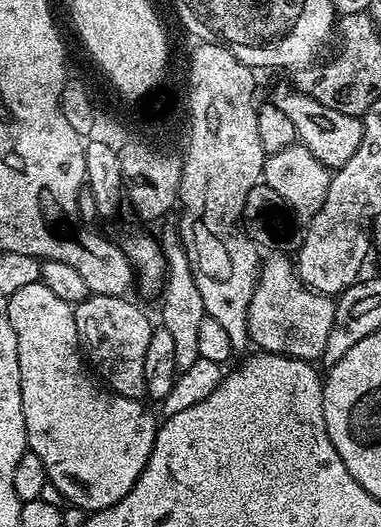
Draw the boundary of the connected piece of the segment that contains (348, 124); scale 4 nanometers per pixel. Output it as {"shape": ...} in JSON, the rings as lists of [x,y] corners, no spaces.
{"shape":[[[278,86],[274,90],[272,104],[288,116],[294,125],[294,133],[297,141],[320,160],[320,164],[331,168],[337,168],[348,164],[352,156],[356,153],[356,148],[360,148],[362,139],[362,119],[356,116],[348,116],[344,112],[336,112],[336,108],[324,108],[320,100],[316,100],[311,94],[303,92],[301,89],[285,90]]]}

